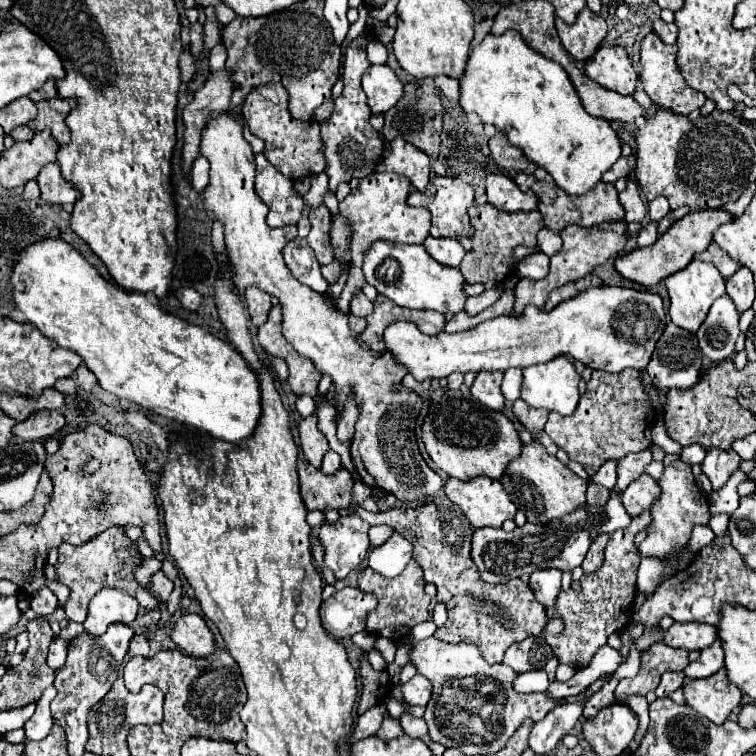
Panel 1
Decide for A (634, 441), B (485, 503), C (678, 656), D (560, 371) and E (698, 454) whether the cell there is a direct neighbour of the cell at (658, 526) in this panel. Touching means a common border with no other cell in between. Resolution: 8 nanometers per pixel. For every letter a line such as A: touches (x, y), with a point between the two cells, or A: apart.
A: apart
B: apart
C: apart
D: apart
E: touches (685, 461)

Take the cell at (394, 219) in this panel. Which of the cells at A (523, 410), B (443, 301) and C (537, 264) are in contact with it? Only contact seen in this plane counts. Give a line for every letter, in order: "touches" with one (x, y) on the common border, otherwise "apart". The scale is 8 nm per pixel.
A: apart
B: touches (383, 240)
C: apart

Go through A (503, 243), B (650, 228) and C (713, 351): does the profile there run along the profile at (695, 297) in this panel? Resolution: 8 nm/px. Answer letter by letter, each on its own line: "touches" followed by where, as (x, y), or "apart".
A: apart
B: apart
C: touches (708, 312)

